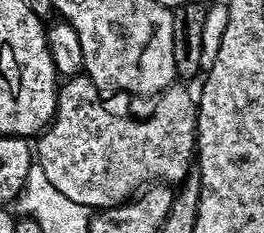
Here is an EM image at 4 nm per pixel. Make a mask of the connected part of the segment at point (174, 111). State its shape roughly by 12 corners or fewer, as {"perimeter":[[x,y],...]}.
{"perimeter":[[82,73],[35,143],[90,209],[191,173],[198,100],[166,87],[124,119]]}

